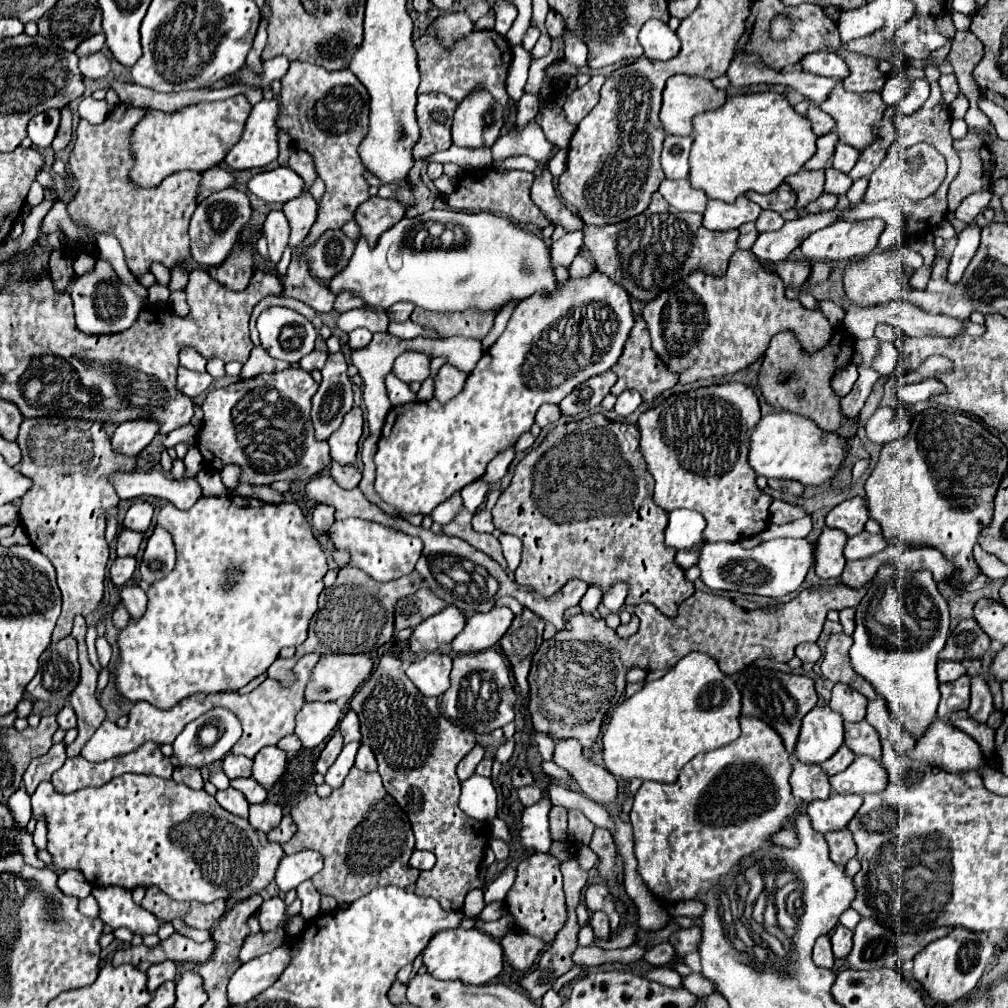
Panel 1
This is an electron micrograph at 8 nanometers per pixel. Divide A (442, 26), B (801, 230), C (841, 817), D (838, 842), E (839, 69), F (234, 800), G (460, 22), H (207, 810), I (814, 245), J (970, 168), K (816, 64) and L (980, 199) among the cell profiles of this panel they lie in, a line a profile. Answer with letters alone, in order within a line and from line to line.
A G
B
C
D
E K
F
H
I
J
L

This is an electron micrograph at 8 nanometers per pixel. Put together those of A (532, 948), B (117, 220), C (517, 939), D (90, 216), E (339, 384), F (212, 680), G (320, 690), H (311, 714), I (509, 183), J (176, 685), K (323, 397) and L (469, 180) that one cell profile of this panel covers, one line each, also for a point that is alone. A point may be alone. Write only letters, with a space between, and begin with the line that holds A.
A C
B D
E K
F J
G
H
I L

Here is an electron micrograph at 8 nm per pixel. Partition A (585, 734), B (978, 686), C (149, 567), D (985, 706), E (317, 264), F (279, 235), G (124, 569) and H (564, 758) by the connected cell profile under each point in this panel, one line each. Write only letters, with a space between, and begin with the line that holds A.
A
B D
C
E
F
G
H

